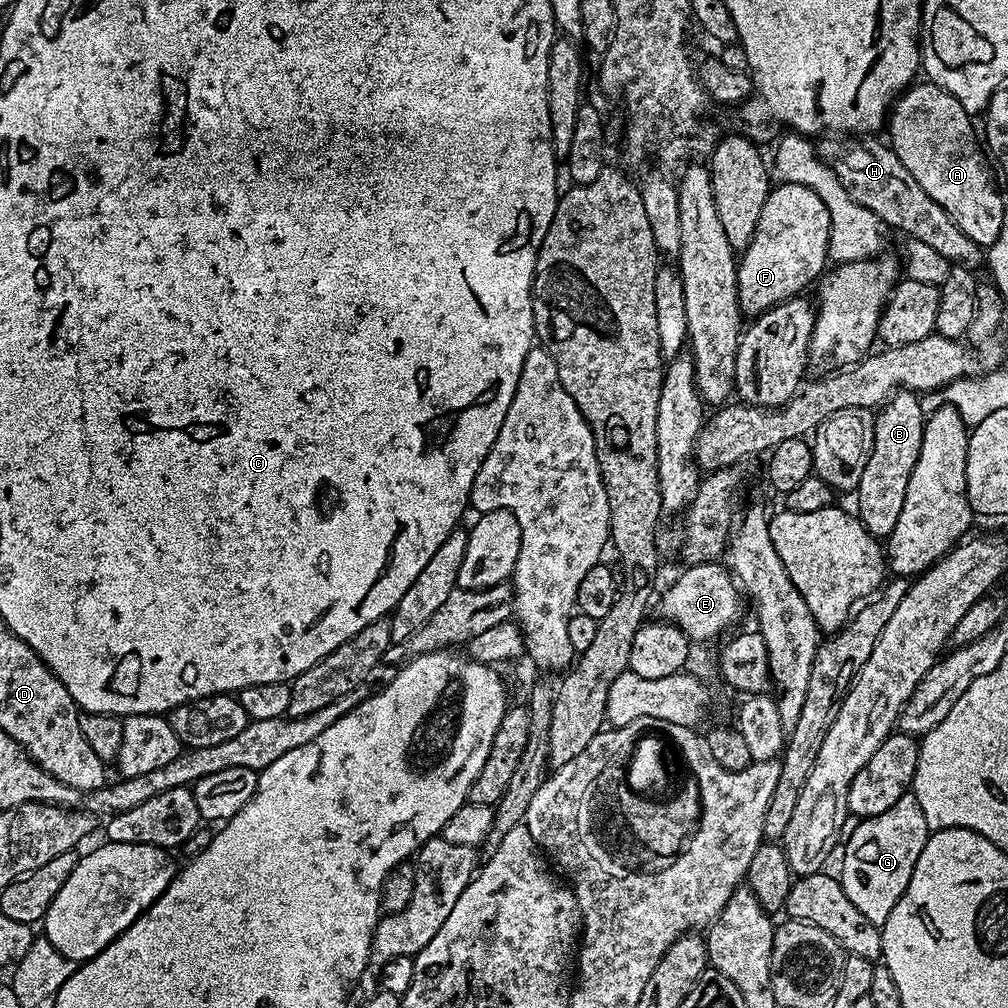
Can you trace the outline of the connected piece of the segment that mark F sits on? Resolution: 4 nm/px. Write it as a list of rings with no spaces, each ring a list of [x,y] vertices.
[[[776,186],[769,191],[758,218],[758,226],[750,242],[739,253],[736,266],[736,301],[745,317],[755,318],[786,302],[791,296],[801,295],[807,284],[815,285],[825,275],[828,258],[830,214],[819,198],[807,188]]]

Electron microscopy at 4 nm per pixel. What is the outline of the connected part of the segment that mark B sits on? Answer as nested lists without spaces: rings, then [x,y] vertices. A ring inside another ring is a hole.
[[[897,390],[880,405],[874,416],[874,446],[870,450],[870,462],[866,462],[866,470],[862,470],[862,482],[858,482],[854,499],[860,509],[860,521],[868,528],[870,535],[886,538],[894,530],[898,522],[898,514],[902,514],[902,502],[906,502],[906,486],[910,483],[910,474],[914,474],[914,462],[918,462],[922,450],[922,434],[926,411],[920,405],[921,397],[907,390]]]

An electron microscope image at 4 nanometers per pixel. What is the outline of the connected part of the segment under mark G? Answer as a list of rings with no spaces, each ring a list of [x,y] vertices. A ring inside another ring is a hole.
[[[911,794],[898,798],[890,810],[882,810],[882,814],[861,819],[857,824],[860,825],[848,836],[838,879],[846,890],[846,898],[850,898],[870,922],[883,926],[898,898],[902,898],[910,874],[914,874],[918,854],[922,854],[926,846],[930,829],[922,815],[922,806],[918,806],[916,797]]]

